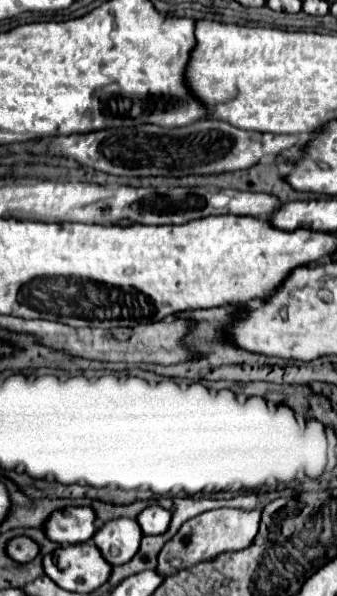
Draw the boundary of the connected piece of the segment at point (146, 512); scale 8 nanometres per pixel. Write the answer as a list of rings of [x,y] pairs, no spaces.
[[[149,505],[137,515],[137,523],[145,535],[165,533],[169,521],[171,521],[171,511],[163,509],[159,505]]]

